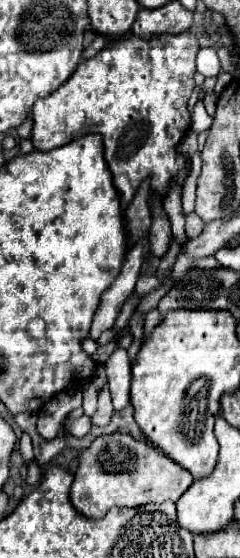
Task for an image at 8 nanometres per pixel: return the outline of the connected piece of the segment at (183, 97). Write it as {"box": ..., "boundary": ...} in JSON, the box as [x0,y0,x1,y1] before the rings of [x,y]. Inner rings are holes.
{"box":[31,32,199,208],"boundary":[[[185,32],[185,34],[175,34],[175,36],[151,36],[151,40],[139,38],[139,36],[127,36],[127,38],[123,38],[123,40],[113,42],[111,46],[103,48],[103,50],[97,52],[93,58],[81,60],[81,62],[79,62],[79,68],[73,72],[73,76],[71,76],[71,80],[67,80],[67,84],[63,84],[61,88],[57,88],[51,96],[47,96],[47,98],[43,98],[43,100],[37,100],[37,104],[33,106],[33,120],[35,120],[35,124],[33,124],[33,134],[31,134],[33,146],[35,146],[37,150],[45,150],[45,152],[47,152],[47,150],[59,148],[61,144],[67,144],[67,142],[75,140],[77,136],[91,134],[91,132],[101,134],[101,136],[103,136],[103,146],[105,146],[105,160],[107,160],[107,166],[109,166],[109,170],[111,170],[111,174],[113,174],[113,182],[115,182],[115,186],[117,186],[117,190],[119,190],[119,194],[121,194],[123,208],[127,208],[127,204],[131,202],[135,190],[139,188],[139,184],[141,184],[141,180],[143,180],[145,176],[151,176],[151,190],[159,192],[159,194],[163,196],[163,194],[167,192],[167,188],[169,188],[169,180],[171,180],[171,178],[175,178],[177,184],[183,184],[183,180],[185,180],[187,174],[191,172],[191,164],[189,164],[189,162],[179,162],[179,156],[175,154],[175,148],[177,148],[177,144],[185,138],[185,134],[187,134],[187,130],[189,130],[189,122],[191,122],[191,116],[189,116],[189,112],[187,112],[187,102],[189,102],[191,92],[193,92],[193,88],[195,88],[193,76],[195,76],[195,56],[197,56],[197,52],[199,52],[199,42],[197,42],[197,38],[195,38],[193,34],[189,34],[189,32]]]}

